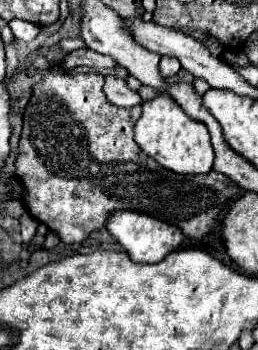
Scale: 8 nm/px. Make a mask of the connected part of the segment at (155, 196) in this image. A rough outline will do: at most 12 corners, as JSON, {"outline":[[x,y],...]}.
{"outline":[[58,63],[32,87],[18,179],[64,243],[114,209],[206,235],[242,193],[134,141],[142,107]]}

